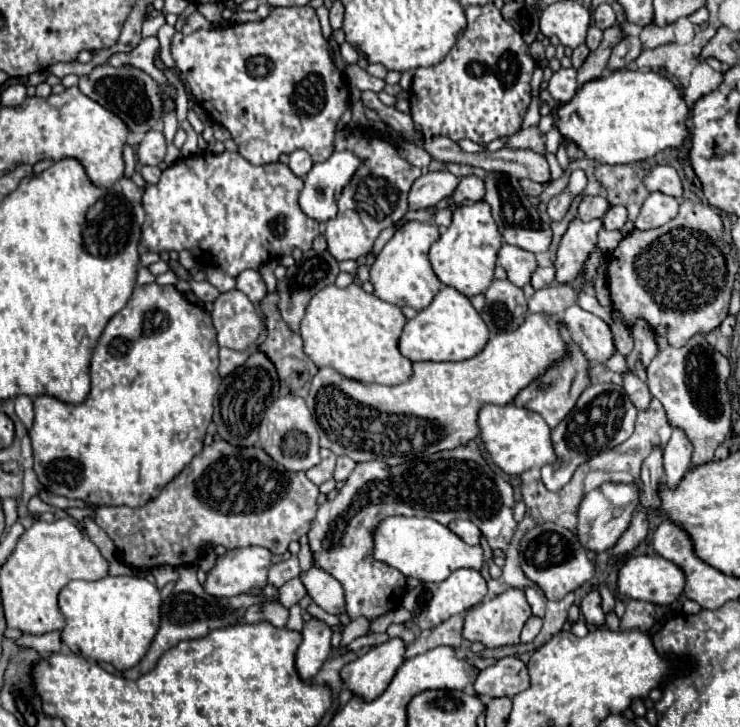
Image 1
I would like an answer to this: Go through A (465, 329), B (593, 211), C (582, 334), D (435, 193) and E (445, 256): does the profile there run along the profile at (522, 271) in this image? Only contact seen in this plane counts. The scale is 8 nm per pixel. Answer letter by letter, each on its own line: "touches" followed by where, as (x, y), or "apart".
A: apart
B: apart
C: apart
D: apart
E: touches (498, 252)

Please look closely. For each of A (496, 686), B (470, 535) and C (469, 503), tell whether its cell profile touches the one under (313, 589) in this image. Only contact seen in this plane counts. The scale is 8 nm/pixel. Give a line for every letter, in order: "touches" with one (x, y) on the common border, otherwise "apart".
A: apart
B: apart
C: touches (337, 580)

